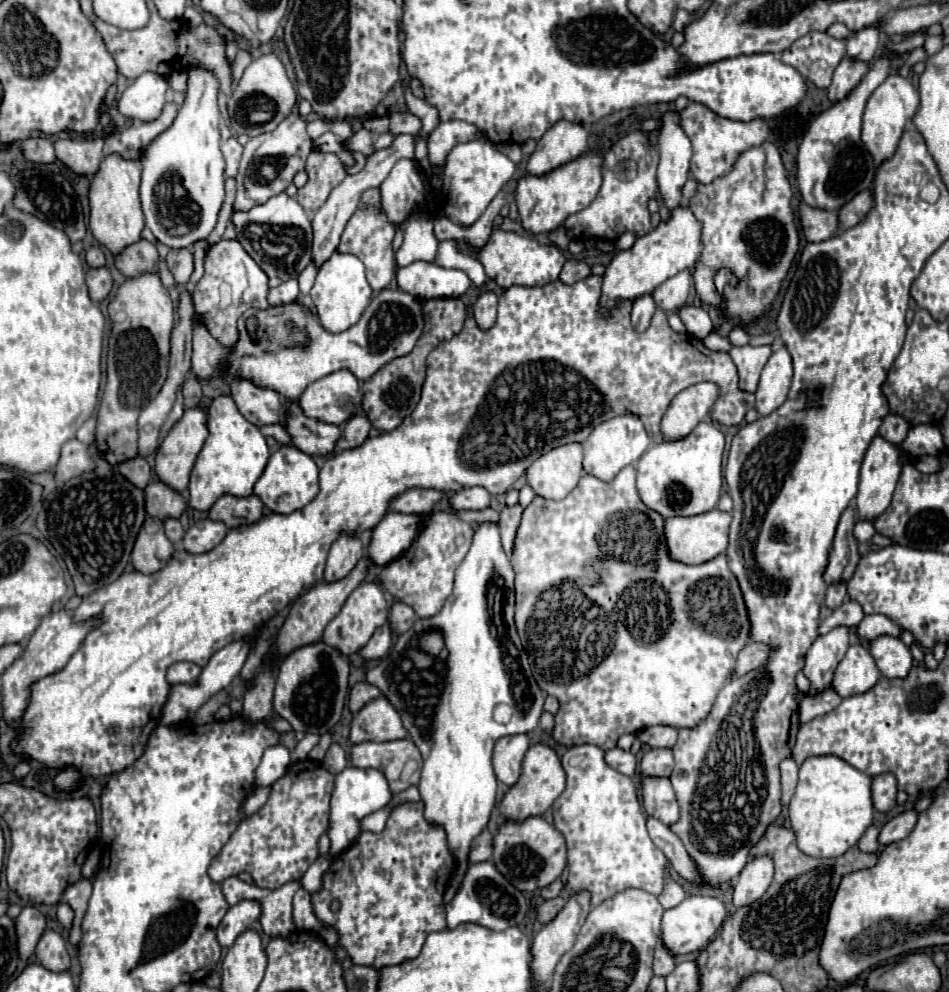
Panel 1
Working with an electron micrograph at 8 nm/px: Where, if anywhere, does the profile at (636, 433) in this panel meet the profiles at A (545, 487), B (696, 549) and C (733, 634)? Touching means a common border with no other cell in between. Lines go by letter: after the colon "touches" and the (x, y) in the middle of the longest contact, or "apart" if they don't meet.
A: touches (582, 458)
B: apart
C: touches (607, 481)

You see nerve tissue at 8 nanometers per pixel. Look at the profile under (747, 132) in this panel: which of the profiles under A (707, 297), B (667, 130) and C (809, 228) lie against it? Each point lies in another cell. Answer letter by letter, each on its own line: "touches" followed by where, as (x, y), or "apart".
A: touches (734, 162)
B: touches (689, 140)
C: apart

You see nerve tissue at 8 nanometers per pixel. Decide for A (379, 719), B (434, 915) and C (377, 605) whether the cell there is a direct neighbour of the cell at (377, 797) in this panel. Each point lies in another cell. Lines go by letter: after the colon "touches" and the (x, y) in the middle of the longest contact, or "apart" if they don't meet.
A: apart
B: touches (350, 846)
C: apart

